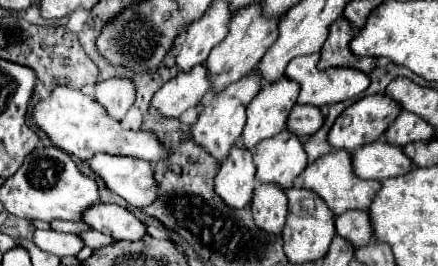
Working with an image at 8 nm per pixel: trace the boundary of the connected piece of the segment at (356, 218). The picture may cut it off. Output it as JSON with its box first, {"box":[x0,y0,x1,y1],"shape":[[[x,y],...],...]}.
{"box":[336,211,374,249],"shape":[[[346,211],[336,217],[336,233],[350,241],[354,249],[360,249],[362,245],[368,245],[374,241],[372,229],[370,229],[370,217],[368,211]]]}

